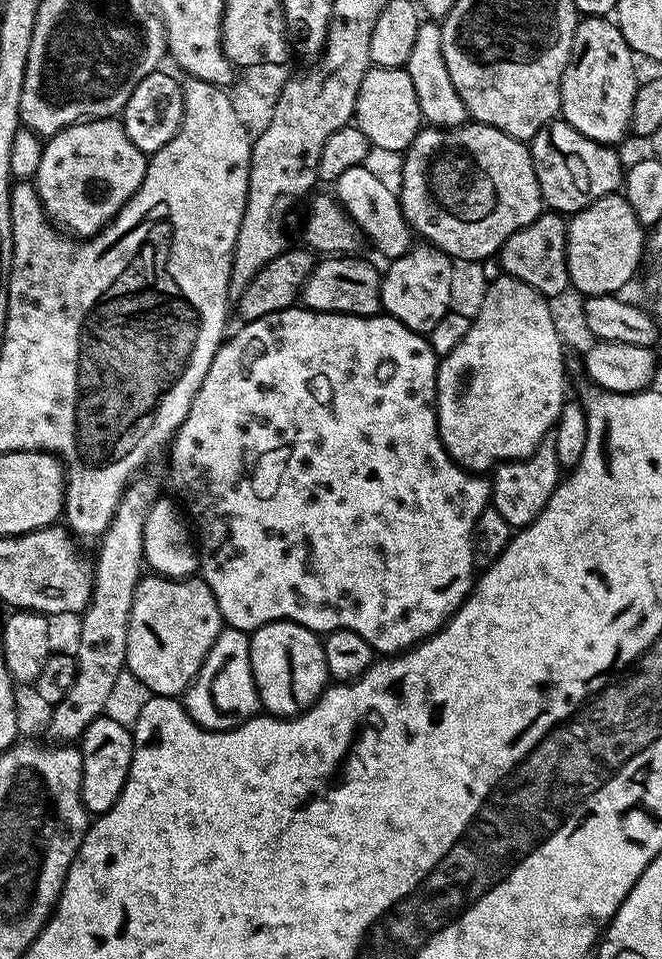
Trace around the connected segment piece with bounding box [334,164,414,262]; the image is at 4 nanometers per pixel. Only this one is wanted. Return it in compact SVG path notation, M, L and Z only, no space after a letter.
M367 165L350 167L340 174L334 182L334 194L343 205L348 216L355 221L365 239L372 244L387 261L402 257L414 244L414 234L405 222L404 212L401 210L399 195L380 178L378 178Z

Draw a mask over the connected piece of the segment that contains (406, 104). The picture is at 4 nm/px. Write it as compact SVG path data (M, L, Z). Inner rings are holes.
M407 67L368 69L366 78L362 78L362 86L356 99L355 127L366 134L369 145L373 149L381 148L384 152L403 154L419 134L422 121L418 94L414 94L414 82L410 82Z

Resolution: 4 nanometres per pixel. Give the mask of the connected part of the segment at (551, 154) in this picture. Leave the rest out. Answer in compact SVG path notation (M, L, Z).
M563 118L554 119L546 126L542 126L542 130L538 130L538 134L530 142L530 151L540 193L545 205L553 212L575 214L593 204L598 198L613 195L621 187L622 164L620 168L620 156L616 153L617 149L578 134L578 130L574 130Z

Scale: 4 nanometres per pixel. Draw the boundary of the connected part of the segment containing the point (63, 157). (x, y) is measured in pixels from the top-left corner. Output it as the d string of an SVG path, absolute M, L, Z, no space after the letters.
M116 118L106 120L83 120L80 124L63 128L58 134L47 137L46 143L43 145L43 150L44 153L38 162L38 170L34 177L36 193L40 196L44 213L47 214L48 219L51 220L57 228L76 238L87 238L101 232L101 230L120 213L122 206L138 190L138 186L142 186L142 178L148 169L149 157L142 150L138 150L138 146L134 146L134 142L130 142L130 138L126 138L126 130L124 129L123 123Z

